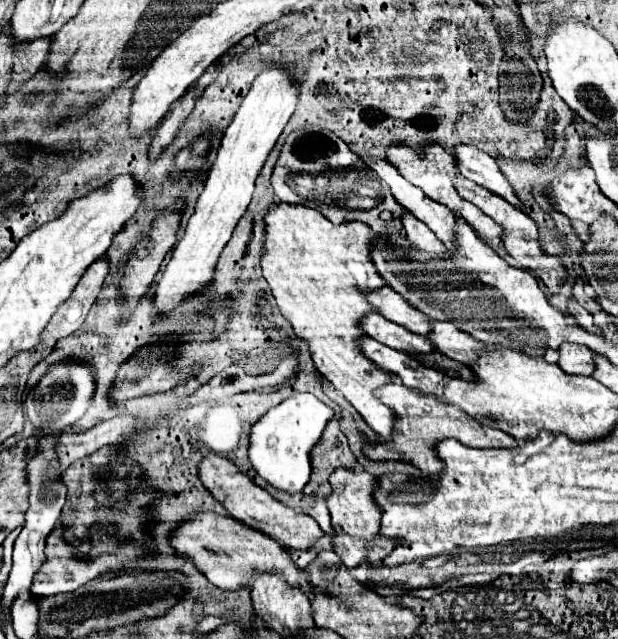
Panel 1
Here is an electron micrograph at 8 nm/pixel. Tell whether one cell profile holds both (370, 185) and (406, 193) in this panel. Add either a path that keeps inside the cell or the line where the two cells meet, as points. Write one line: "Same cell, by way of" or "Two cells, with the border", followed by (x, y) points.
Two cells, with the border (371, 164), (377, 177), (384, 181), (385, 185), (389, 186), (392, 196), (403, 206), (403, 209)

